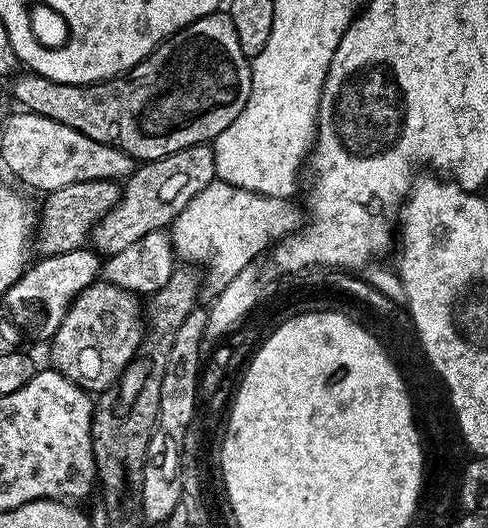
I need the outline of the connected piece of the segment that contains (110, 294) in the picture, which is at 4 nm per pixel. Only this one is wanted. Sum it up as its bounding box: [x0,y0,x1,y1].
[50,282,144,393]

